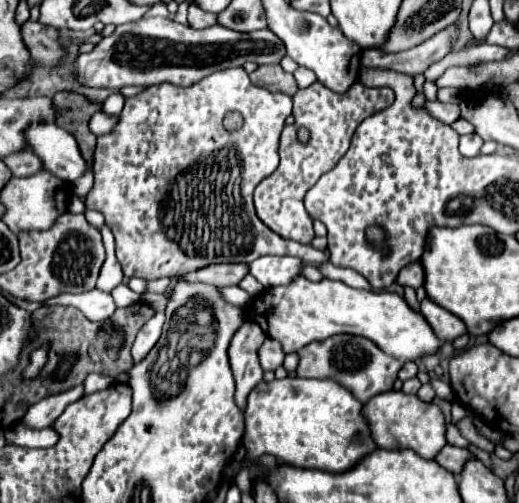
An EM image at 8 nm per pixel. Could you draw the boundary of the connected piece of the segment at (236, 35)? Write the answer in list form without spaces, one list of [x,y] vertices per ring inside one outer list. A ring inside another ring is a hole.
[[[142,17],[138,21],[118,25],[116,31],[110,37],[104,37],[90,53],[78,55],[74,67],[78,81],[90,87],[150,87],[164,81],[188,87],[220,69],[242,67],[246,61],[254,61],[258,65],[280,63],[284,55],[286,47],[282,39],[278,39],[276,33],[270,33],[270,29],[260,29],[254,33],[240,33],[222,25],[192,29],[190,25],[182,25],[172,19]]]

